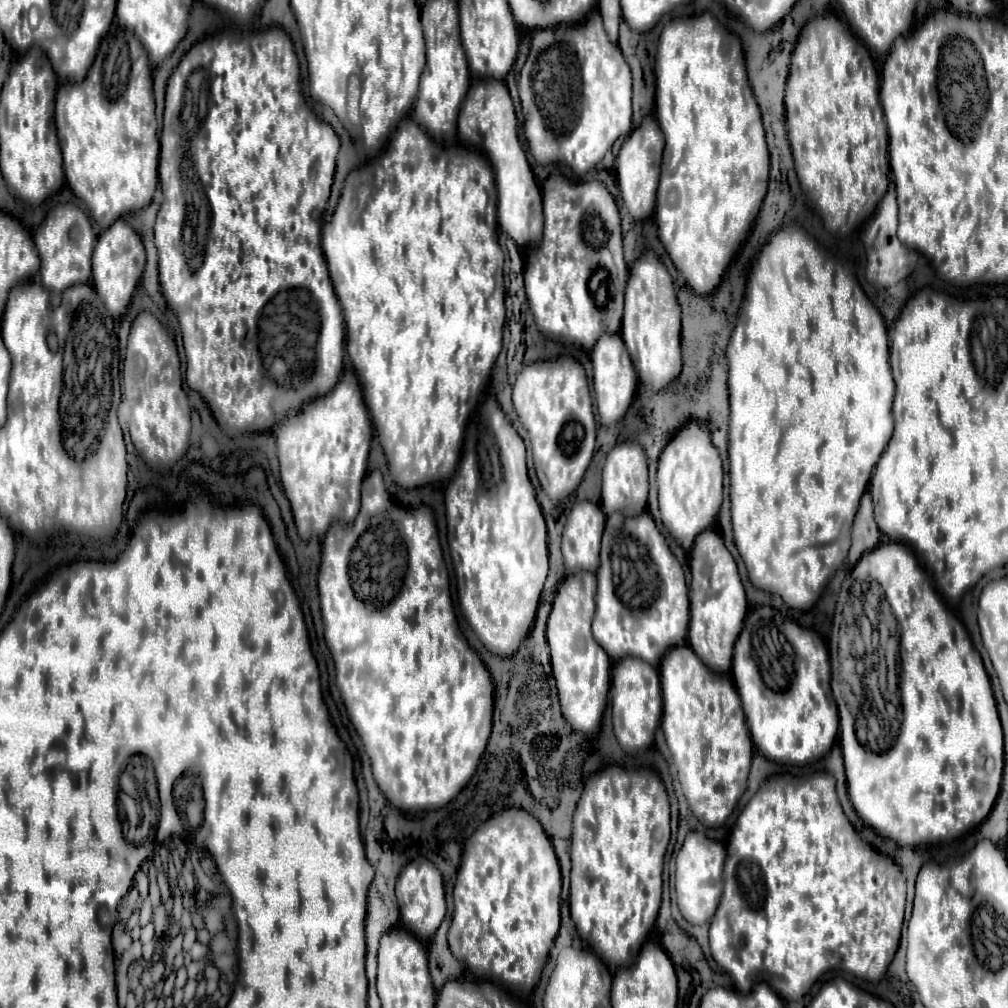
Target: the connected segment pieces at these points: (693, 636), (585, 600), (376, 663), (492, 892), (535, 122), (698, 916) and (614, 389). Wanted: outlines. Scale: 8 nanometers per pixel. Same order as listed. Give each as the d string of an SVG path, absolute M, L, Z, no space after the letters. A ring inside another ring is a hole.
M708 528L700 532L690 550L690 626L688 640L700 660L718 674L730 670L734 642L742 630L742 622L748 610L746 592L736 568L736 562L718 530Z
M590 572L568 574L558 586L558 592L554 596L546 630L562 714L574 730L588 736L594 736L600 728L600 718L610 688L610 658L606 656L606 652L602 652L602 646L592 636L594 592L596 592L594 574Z
M372 470L362 483L360 514L357 517L352 524L332 524L321 544L318 593L326 644L336 664L336 686L372 760L374 778L388 800L402 812L416 814L422 810L436 810L446 806L468 784L486 750L492 732L492 676L458 628L434 512L392 510L382 472ZM394 522L398 522L398 530L402 532L408 548L404 590L392 600L392 606L370 614L366 612L364 602L354 596L350 586L350 552L365 531Z
M506 808L476 828L464 846L462 864L454 885L454 918L448 942L454 956L466 962L476 978L488 978L506 986L532 990L561 923L561 869L544 828L522 808Z
M592 10L584 20L580 20L578 24L562 24L558 28L536 28L532 34L532 42L530 42L530 52L526 58L526 64L520 72L520 80L518 80L518 92L520 92L520 100L522 100L522 112L524 112L524 136L530 144L530 150L536 158L538 164L550 164L550 162L566 162L578 176L586 174L590 168L594 168L606 154L606 150L616 142L618 136L626 136L632 130L632 70L620 50L618 44L610 44L604 28L602 28L602 16L598 10Z
M688 832L684 846L676 856L676 902L682 916L692 924L704 924L712 918L722 896L722 868L726 848L722 842L708 838L702 832Z
M620 334L602 336L602 340L598 340L598 344L594 344L592 366L594 366L592 387L594 387L596 404L598 404L600 422L604 426L616 424L628 410L634 390L636 390L636 384L638 384L638 374L634 372L634 364L630 364L630 354L626 352L626 346L622 344Z

